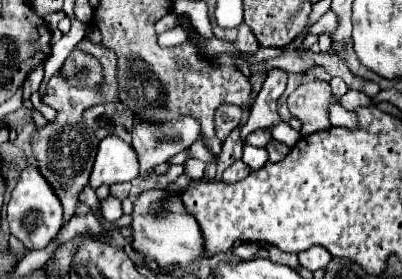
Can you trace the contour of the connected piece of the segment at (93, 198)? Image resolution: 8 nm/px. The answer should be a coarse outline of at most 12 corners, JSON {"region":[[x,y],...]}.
{"region":[[84,188],[80,202],[84,202],[98,220],[102,220],[100,200],[92,188]]}

